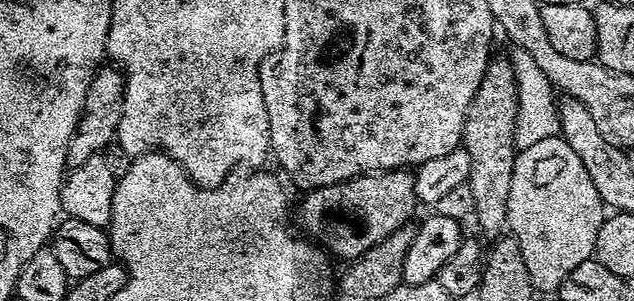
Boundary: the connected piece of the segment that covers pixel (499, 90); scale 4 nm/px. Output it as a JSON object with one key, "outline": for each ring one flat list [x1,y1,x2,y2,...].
{"outline":[[498,58,491,59,484,78,468,106,462,131,462,144,471,158,468,183,476,198,473,219,478,220,479,226,490,235,490,238,497,237,507,227,510,218,508,196,512,194,512,174,516,155,514,135,518,117,514,70,513,63,509,64,508,61]]}

